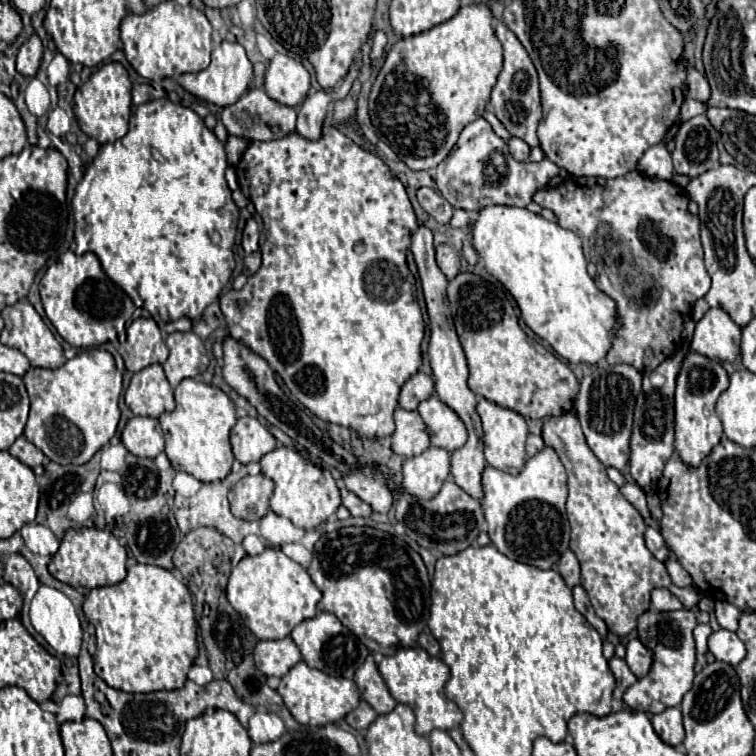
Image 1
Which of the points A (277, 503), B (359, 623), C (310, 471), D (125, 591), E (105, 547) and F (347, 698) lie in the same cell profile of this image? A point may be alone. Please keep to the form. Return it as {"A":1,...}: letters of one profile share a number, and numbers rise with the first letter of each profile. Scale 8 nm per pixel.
{"A":1,"B":2,"C":1,"D":3,"E":4,"F":5}

